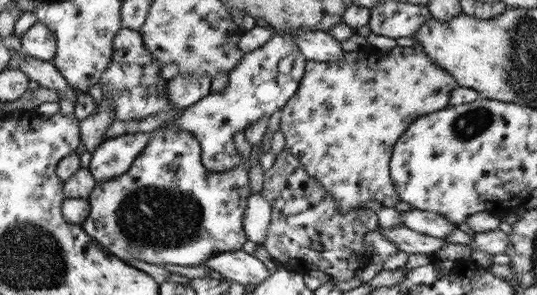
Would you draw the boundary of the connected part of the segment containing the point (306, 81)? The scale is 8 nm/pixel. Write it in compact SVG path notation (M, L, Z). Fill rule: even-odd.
M367 45L364 46L364 48L365 53L361 53L361 51L357 50L344 52L343 56L333 62L305 60L304 72L299 81L299 87L297 87L289 101L281 108L279 121L278 130L281 131L285 138L284 149L287 149L293 157L297 158L297 161L301 163L301 167L303 167L307 175L314 177L314 179L323 186L323 189L325 189L329 195L333 196L333 200L335 200L335 204L337 204L337 210L339 210L341 214L350 213L350 211L358 209L365 201L378 201L385 207L395 207L395 204L399 201L399 197L397 197L397 193L395 193L395 189L391 183L388 168L388 161L391 157L393 145L399 140L399 137L402 135L401 133L407 129L407 125L415 118L447 107L449 105L450 92L457 86L455 79L451 79L445 71L441 71L441 67L437 67L435 63L431 63L429 57L427 57L419 47L415 47L414 45L410 47L395 46L389 51L381 52L381 55L385 55L385 57L379 57L379 53L377 53L377 65L373 65L373 69L361 67L361 65L367 65L367 63L363 63L363 61L367 61L367 59L373 59L373 61L375 61L373 48Z

